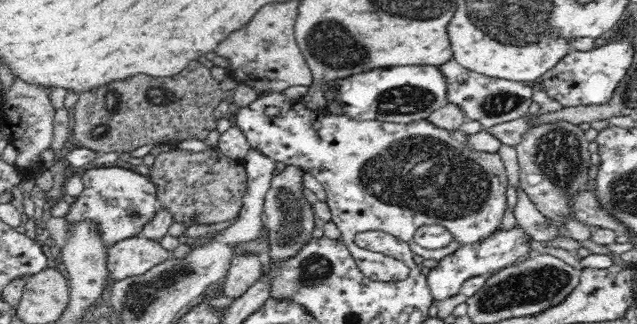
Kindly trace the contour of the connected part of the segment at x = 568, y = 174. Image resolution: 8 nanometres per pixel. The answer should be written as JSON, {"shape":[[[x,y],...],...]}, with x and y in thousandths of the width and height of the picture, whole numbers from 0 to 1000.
{"shape":[[[878,370],[849,389],[830,386],[830,401],[810,451],[818,525],[816,571],[846,654],[876,691],[874,731],[895,728],[885,694],[887,679],[901,673],[901,614],[909,593],[922,590],[923,531],[929,512],[925,444],[918,426],[918,404],[907,386]]]}

